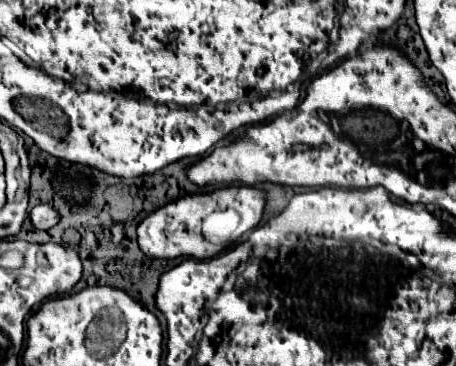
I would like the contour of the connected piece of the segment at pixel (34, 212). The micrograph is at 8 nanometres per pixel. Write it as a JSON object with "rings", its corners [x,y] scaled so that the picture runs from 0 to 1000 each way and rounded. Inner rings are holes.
{"rings":[[[105,557],[75,563],[75,568],[66,574],[61,596],[66,596],[66,612],[70,612],[79,628],[105,628],[105,623],[114,623],[114,617],[132,601],[127,579],[123,579],[114,563],[105,563]]]}

